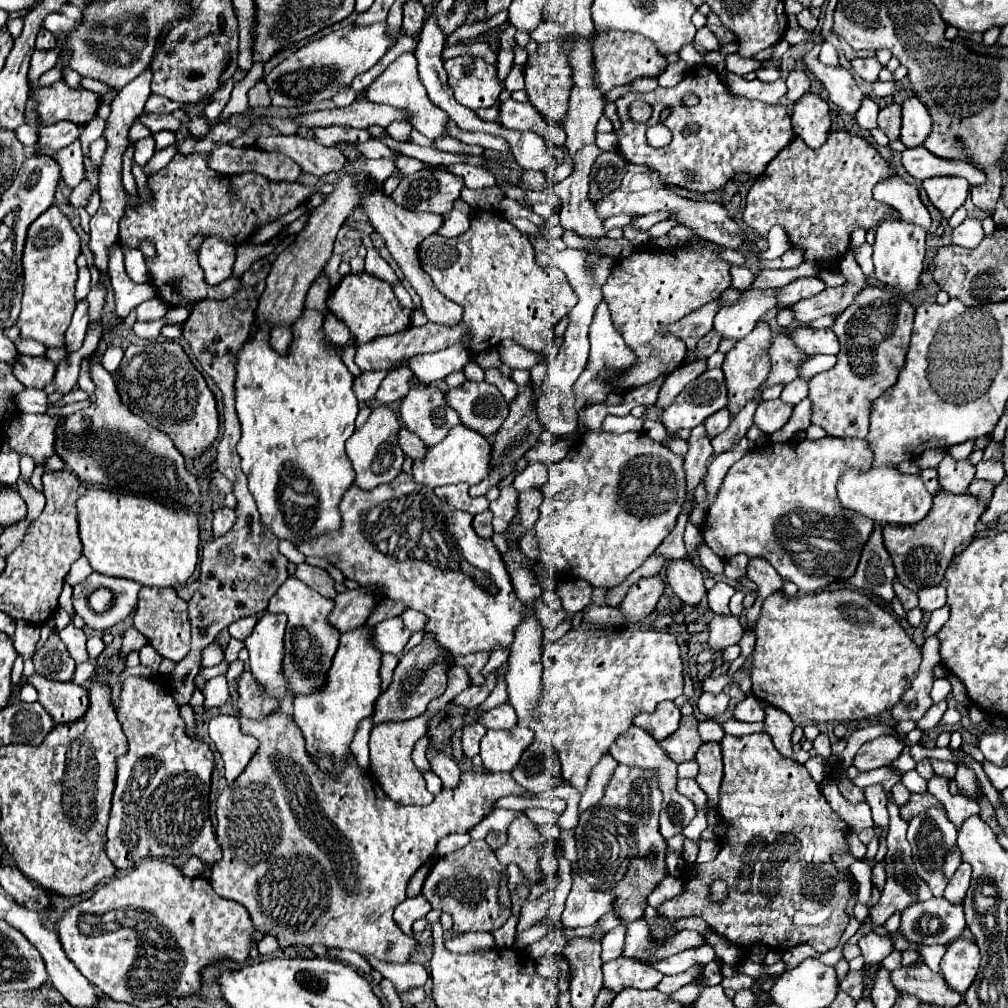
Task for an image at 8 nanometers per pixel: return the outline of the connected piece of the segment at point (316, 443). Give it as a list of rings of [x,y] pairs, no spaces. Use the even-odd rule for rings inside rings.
[[[306,307],[292,325],[288,355],[278,355],[270,347],[270,325],[260,323],[236,353],[234,363],[236,413],[242,425],[236,451],[242,459],[242,471],[248,477],[248,489],[254,495],[264,525],[268,525],[278,539],[288,539],[292,543],[338,529],[342,523],[338,513],[340,497],[354,483],[354,469],[344,451],[344,443],[354,433],[354,419],[358,415],[358,399],[352,391],[354,377],[344,365],[340,349],[328,339],[322,325],[324,313]]]

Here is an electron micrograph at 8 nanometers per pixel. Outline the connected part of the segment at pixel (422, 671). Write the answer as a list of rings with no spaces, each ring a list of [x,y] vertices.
[[[424,633],[422,643],[412,647],[400,659],[398,667],[394,669],[394,679],[392,679],[388,691],[384,691],[378,697],[376,709],[374,709],[374,715],[372,715],[374,723],[380,723],[380,721],[404,721],[404,719],[412,719],[412,717],[422,715],[426,711],[428,703],[432,699],[440,697],[446,691],[450,667],[452,667],[450,653],[438,641],[434,641],[434,637],[430,633]]]

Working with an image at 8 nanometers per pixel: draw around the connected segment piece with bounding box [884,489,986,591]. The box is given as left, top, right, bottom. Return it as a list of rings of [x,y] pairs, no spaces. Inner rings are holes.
[[[940,489],[934,495],[934,505],[930,513],[916,525],[886,525],[884,527],[884,545],[894,561],[896,575],[912,591],[942,583],[944,571],[948,569],[956,547],[972,539],[976,533],[976,523],[984,513],[986,505],[972,495],[952,495]]]

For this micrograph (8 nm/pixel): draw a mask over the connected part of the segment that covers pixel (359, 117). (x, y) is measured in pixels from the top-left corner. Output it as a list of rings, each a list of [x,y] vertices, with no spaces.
[[[354,101],[344,109],[322,109],[306,115],[294,117],[302,127],[328,127],[328,125],[348,125],[368,129],[372,125],[388,127],[394,121],[410,121],[410,115],[404,109],[388,105],[372,105],[370,101]]]

